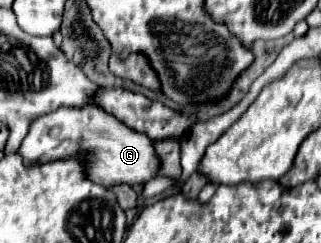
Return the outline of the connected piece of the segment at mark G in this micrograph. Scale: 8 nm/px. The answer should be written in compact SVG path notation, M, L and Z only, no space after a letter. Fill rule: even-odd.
M61 106L53 114L37 118L31 124L29 134L25 136L19 154L23 156L25 164L35 164L69 158L77 150L87 152L89 178L103 186L115 184L143 186L145 182L155 178L161 170L161 160L157 160L153 140L137 130L129 130L129 126L117 122L113 114L105 114L105 110L99 110L99 106L83 106L83 108Z

